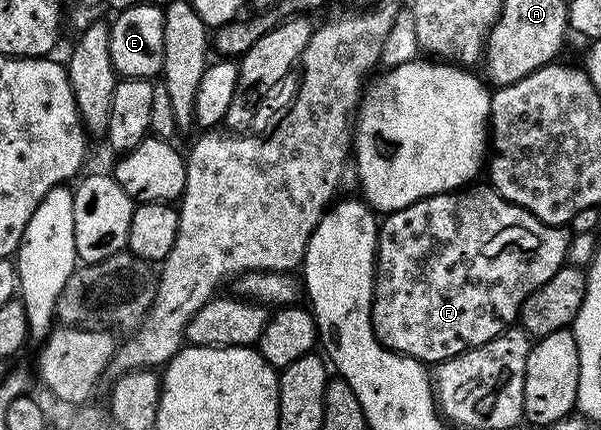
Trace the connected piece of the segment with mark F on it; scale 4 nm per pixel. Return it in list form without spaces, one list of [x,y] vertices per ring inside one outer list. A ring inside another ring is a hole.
[[[468,186],[463,190],[457,190],[454,192],[439,192],[438,194],[434,194],[433,196],[427,196],[426,198],[422,198],[418,202],[414,202],[410,206],[406,206],[402,210],[398,210],[397,212],[389,212],[387,215],[383,217],[382,223],[378,228],[378,235],[376,237],[376,283],[374,285],[374,291],[372,293],[372,329],[374,330],[374,334],[378,338],[378,342],[384,347],[389,348],[392,352],[398,352],[402,356],[409,356],[410,358],[414,358],[415,360],[423,362],[428,366],[435,366],[437,364],[442,363],[443,360],[449,360],[450,358],[454,358],[458,354],[462,354],[466,350],[470,350],[471,348],[477,348],[478,346],[482,346],[486,342],[490,342],[494,338],[498,338],[498,334],[502,334],[506,329],[510,327],[510,325],[519,317],[520,307],[522,306],[522,302],[526,302],[526,298],[530,294],[534,294],[534,290],[538,290],[538,286],[542,286],[546,282],[550,282],[550,278],[554,278],[554,274],[558,274],[558,270],[562,267],[565,267],[566,261],[568,259],[568,247],[570,246],[570,242],[572,241],[572,236],[570,235],[569,229],[567,227],[561,226],[559,224],[544,224],[542,223],[538,217],[534,214],[530,214],[526,209],[522,206],[518,206],[514,202],[510,202],[509,200],[504,200],[500,197],[499,192],[496,191],[495,188],[491,186],[485,186],[485,188],[472,188],[476,186]]]

